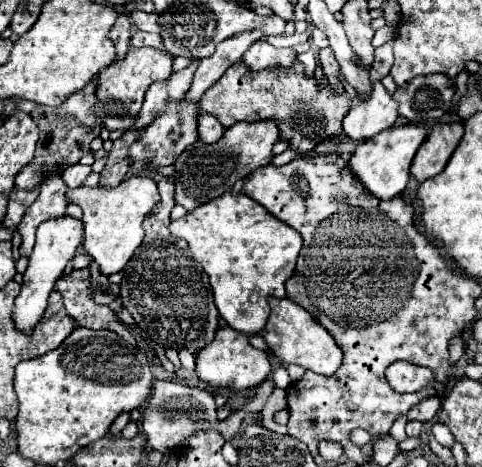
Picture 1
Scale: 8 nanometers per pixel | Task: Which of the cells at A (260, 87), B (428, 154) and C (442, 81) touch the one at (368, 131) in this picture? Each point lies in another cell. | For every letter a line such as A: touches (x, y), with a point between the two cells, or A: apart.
A: touches (342, 120)
B: apart
C: touches (395, 102)

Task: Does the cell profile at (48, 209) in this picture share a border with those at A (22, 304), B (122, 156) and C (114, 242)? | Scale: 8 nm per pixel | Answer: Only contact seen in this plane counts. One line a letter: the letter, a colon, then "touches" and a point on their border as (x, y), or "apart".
A: touches (38, 227)
B: apart
C: touches (66, 197)

